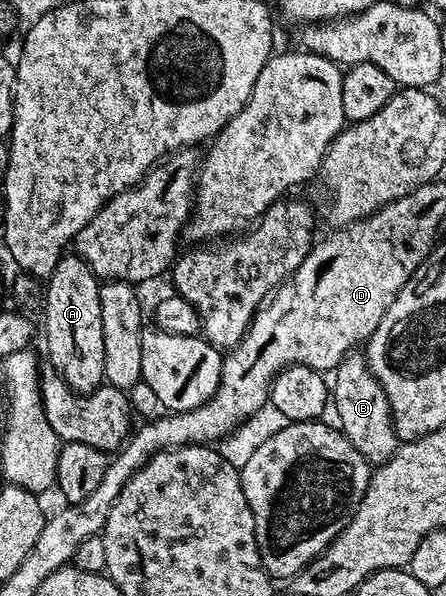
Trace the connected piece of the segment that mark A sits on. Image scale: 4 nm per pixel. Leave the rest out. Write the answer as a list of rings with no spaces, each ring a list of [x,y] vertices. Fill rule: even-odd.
[[[75,253],[61,254],[54,273],[46,281],[48,292],[44,295],[44,343],[48,346],[50,366],[61,375],[80,395],[97,391],[104,383],[104,362],[102,361],[102,301],[100,300],[101,280]]]

